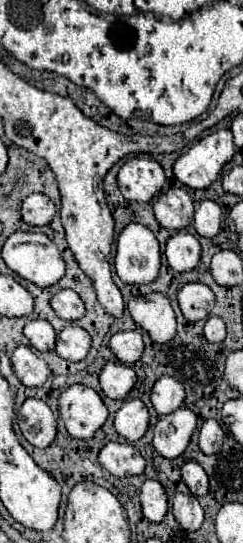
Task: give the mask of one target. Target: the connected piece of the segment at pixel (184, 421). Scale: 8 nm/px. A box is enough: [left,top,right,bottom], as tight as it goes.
[154,408,196,458]

